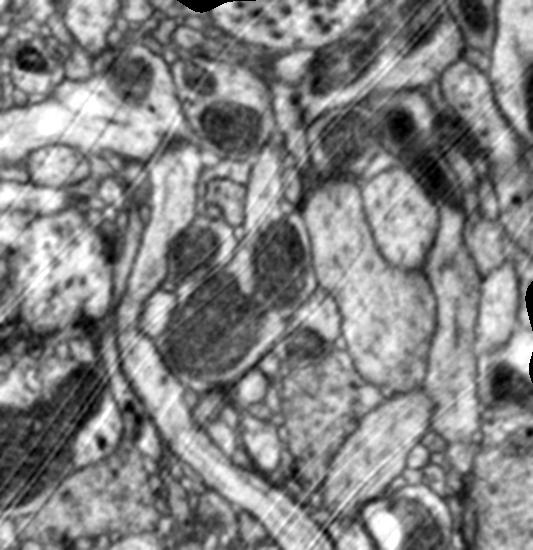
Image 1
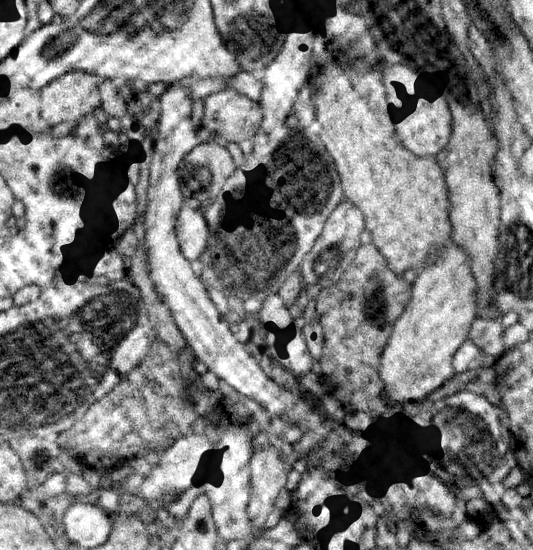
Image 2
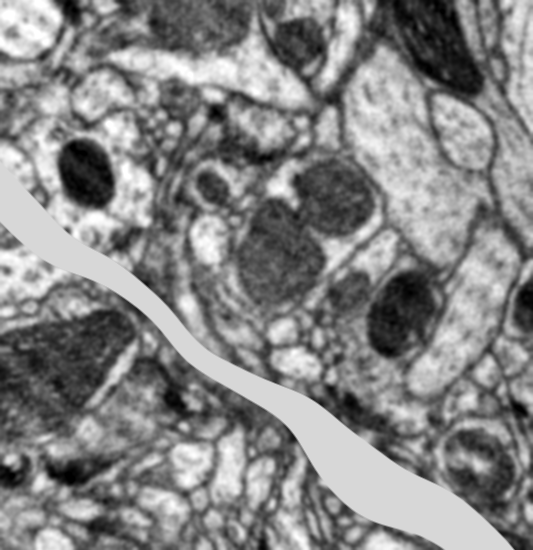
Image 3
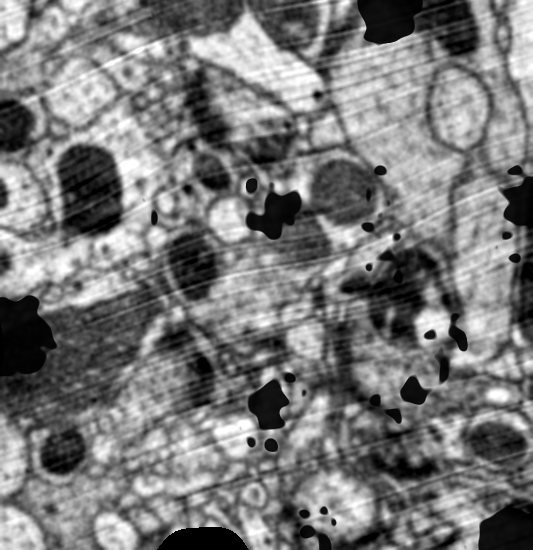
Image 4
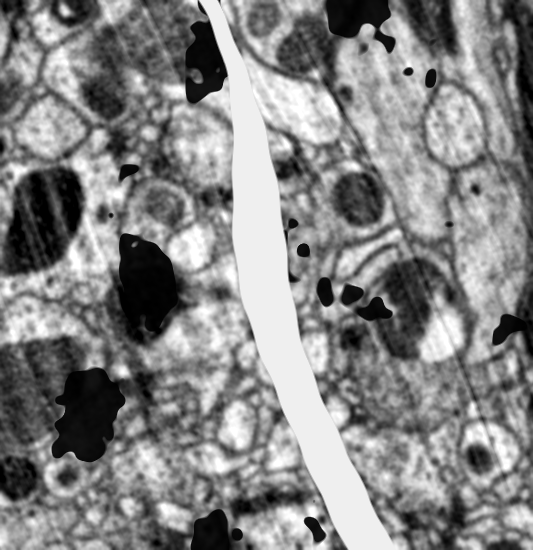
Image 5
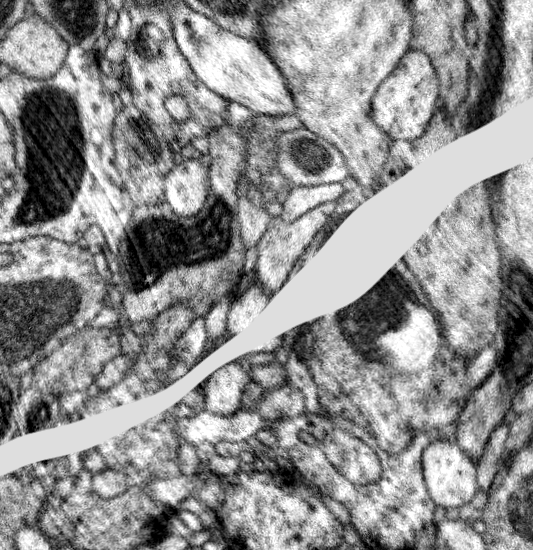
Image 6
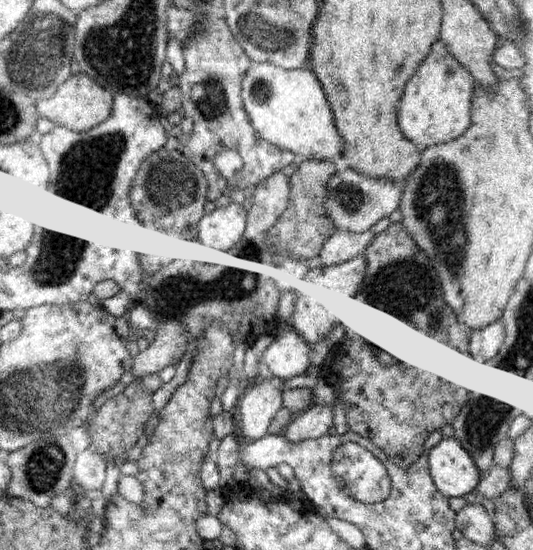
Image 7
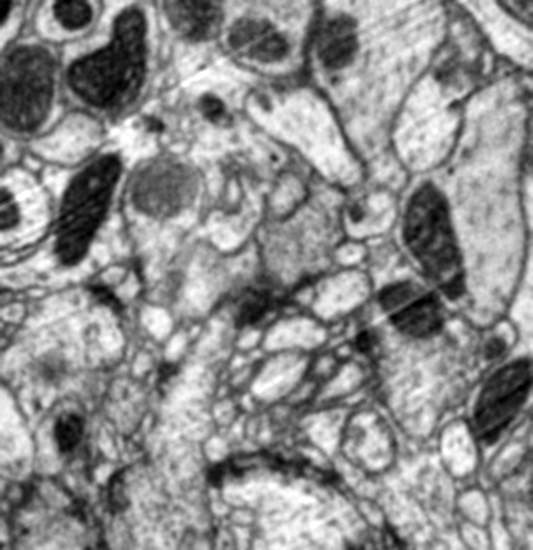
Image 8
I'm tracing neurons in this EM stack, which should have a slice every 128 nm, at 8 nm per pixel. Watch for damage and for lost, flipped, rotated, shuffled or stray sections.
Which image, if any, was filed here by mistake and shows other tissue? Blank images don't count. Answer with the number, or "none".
none

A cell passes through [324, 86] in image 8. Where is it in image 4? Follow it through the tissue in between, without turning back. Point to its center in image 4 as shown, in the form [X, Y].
[379, 83]

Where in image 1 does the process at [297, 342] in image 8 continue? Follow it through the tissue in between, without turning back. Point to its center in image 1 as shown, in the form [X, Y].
[260, 438]

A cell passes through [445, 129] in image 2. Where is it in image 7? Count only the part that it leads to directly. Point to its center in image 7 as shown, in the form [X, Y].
[436, 110]

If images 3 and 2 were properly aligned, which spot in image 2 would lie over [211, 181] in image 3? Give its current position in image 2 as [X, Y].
[190, 175]

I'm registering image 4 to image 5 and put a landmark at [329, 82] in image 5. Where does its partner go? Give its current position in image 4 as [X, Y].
[323, 59]

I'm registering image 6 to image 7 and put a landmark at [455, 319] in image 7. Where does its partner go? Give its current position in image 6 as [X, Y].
[448, 333]

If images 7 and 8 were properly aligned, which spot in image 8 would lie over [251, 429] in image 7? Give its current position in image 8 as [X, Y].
[262, 414]

